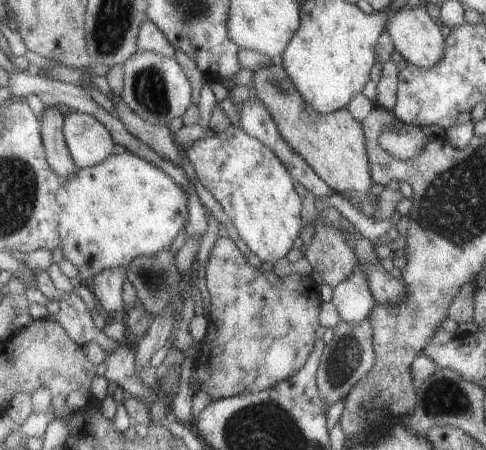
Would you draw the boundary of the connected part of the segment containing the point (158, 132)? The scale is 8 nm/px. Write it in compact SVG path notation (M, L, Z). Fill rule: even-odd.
M114 94L113 96L112 115L125 127L125 130L164 160L168 158L168 161L177 166L177 163L180 163L180 156L170 140L167 128L142 121L128 109L120 96Z

